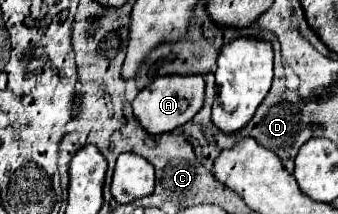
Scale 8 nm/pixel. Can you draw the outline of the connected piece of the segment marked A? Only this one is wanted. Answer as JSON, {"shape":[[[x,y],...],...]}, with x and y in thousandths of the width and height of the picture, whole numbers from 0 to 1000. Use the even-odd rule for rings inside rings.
{"shape":[[[595,346],[476,355],[405,439],[405,458],[393,467],[393,533],[441,626],[500,617],[559,570],[589,523],[589,505],[601,495],[601,430],[607,430],[607,374]]]}

